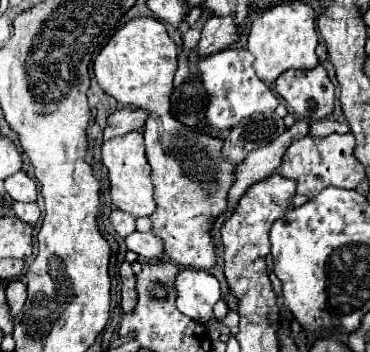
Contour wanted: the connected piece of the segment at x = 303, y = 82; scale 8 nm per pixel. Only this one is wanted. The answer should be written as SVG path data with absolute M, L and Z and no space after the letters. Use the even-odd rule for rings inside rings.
M316 65L314 69L306 71L284 71L276 79L274 89L300 117L324 119L334 109L334 85L322 65Z

